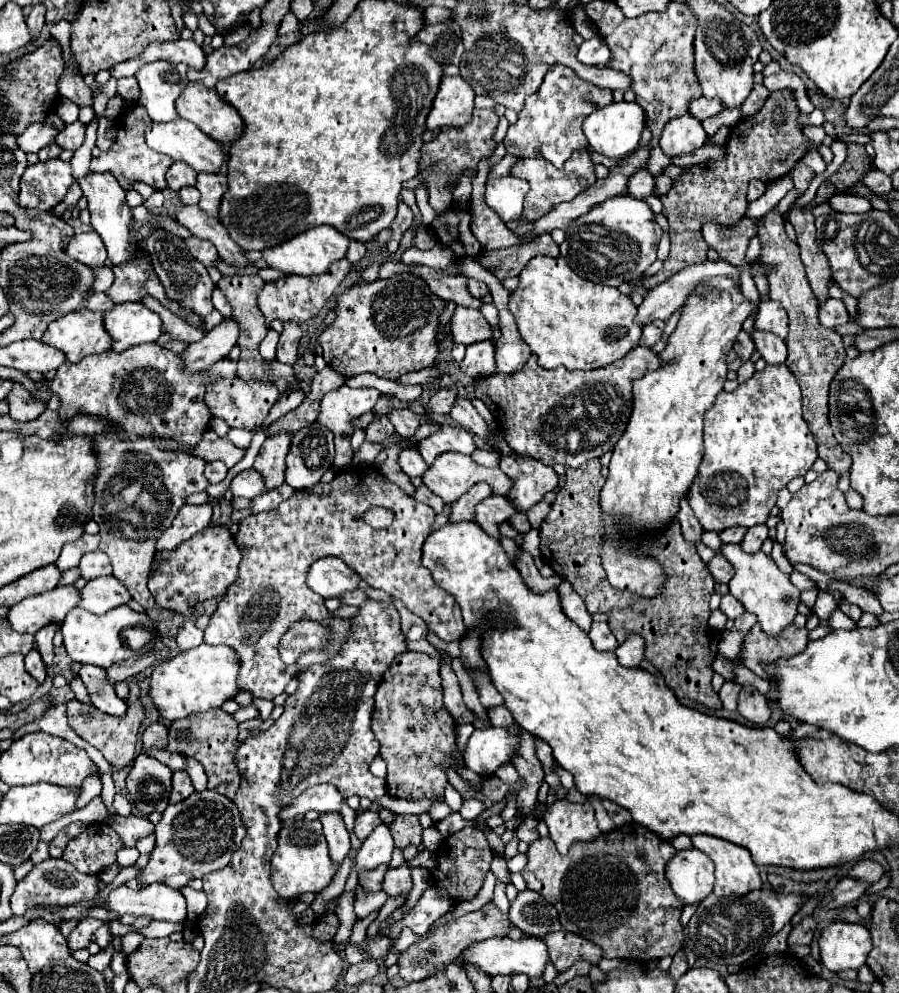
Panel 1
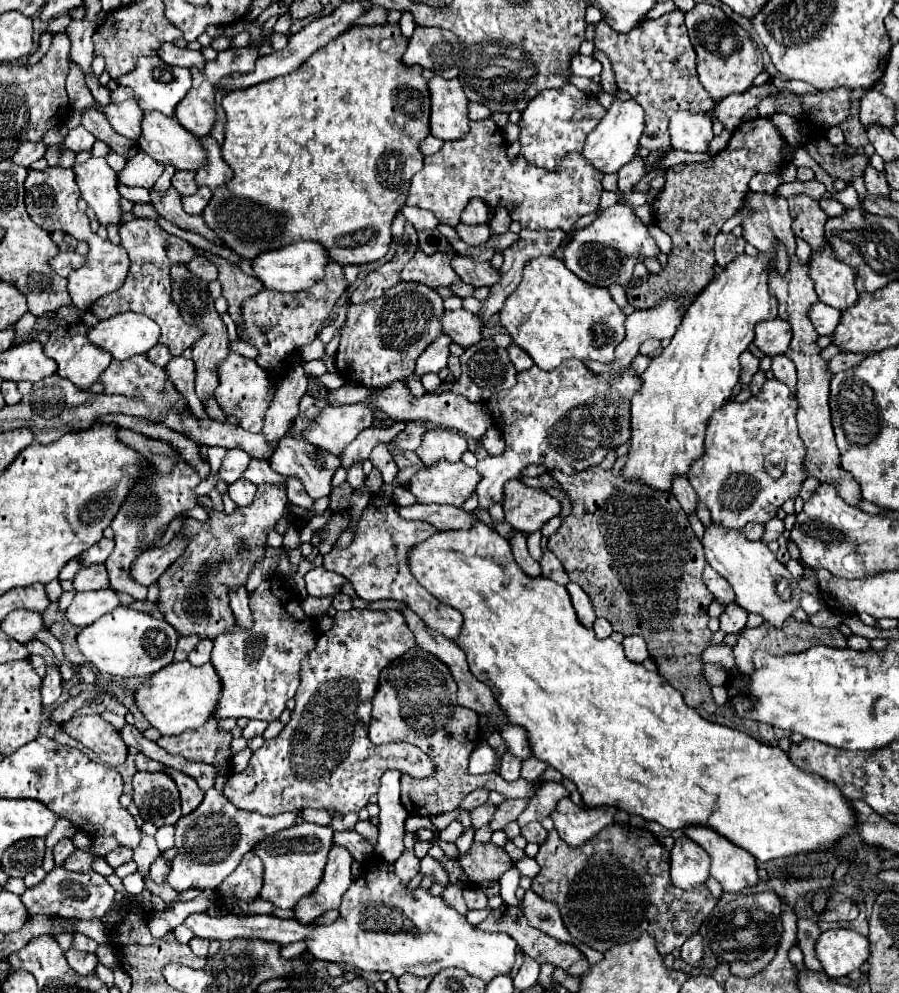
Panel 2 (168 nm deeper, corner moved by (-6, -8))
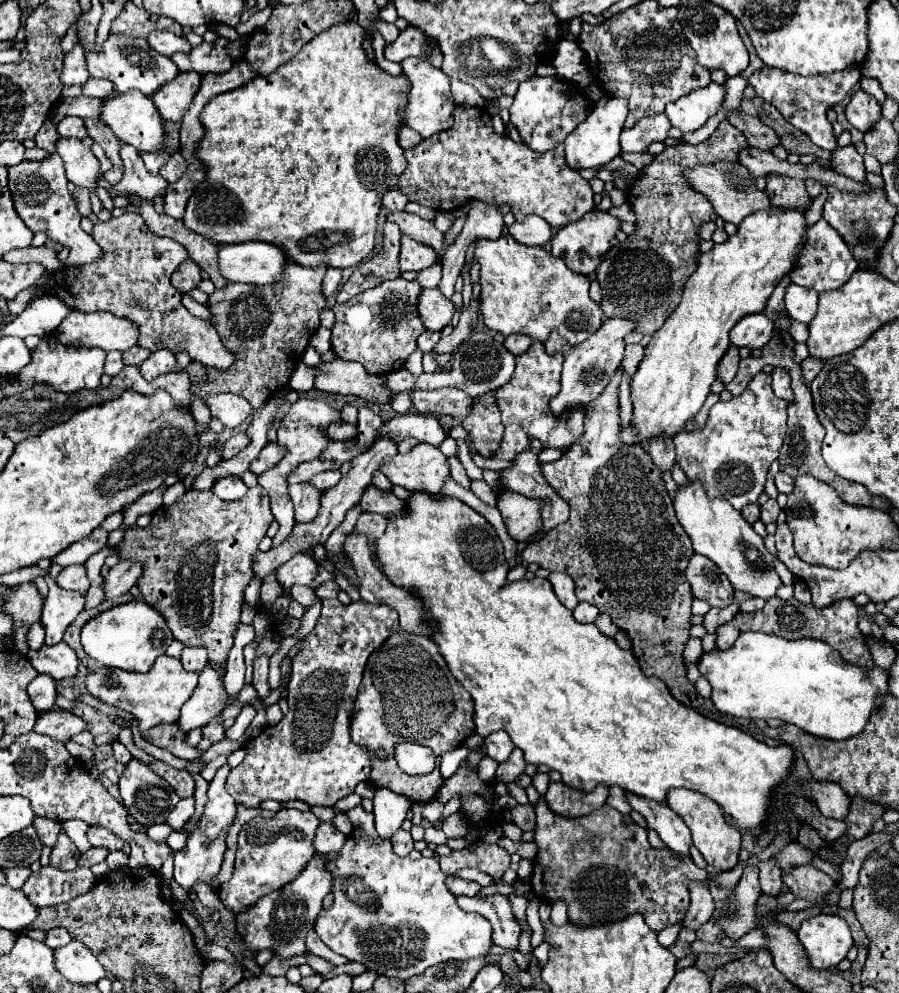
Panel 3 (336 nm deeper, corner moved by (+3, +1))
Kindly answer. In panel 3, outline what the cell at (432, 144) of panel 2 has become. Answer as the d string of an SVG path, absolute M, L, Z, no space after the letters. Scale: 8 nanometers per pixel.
M401 126L401 128L399 128L399 136L397 136L397 140L399 140L401 148L405 150L405 148L413 148L413 146L417 146L417 144L421 142L421 136L415 134L411 128Z

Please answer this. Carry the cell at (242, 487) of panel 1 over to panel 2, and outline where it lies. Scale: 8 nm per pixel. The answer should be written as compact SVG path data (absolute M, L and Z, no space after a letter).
M238 479L236 483L232 483L228 487L228 493L230 493L230 499L238 505L238 507L246 507L252 503L254 499L254 493L256 493L256 485L246 481L246 479Z

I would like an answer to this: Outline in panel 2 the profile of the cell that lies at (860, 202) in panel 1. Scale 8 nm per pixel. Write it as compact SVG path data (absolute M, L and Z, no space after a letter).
M820 199L820 207L828 217L840 217L842 213L846 213L846 207L836 199Z

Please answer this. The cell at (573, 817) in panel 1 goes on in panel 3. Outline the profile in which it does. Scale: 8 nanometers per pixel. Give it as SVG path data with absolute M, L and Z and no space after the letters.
M551 782L545 794L545 800L555 814L567 816L567 818L579 818L601 808L607 796L609 796L609 786L605 784L599 784L593 792L583 792L563 782Z

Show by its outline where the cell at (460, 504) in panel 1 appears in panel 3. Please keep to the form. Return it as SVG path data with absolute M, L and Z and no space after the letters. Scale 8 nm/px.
M533 342L531 348L517 358L517 368L511 380L495 390L497 406L501 410L501 418L505 424L505 434L499 452L495 454L497 460L515 460L517 454L529 448L529 436L541 440L545 448L561 448L567 450L581 434L583 434L583 416L585 410L573 410L565 418L555 420L547 414L549 400L559 392L559 376L561 376L561 358L563 356L547 356L543 344Z

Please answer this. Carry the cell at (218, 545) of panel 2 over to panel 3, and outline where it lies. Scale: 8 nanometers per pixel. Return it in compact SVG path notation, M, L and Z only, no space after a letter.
M259 484L251 488L243 500L231 504L219 500L211 490L187 490L175 504L161 506L159 510L155 510L149 526L127 528L123 540L117 546L117 554L121 560L131 558L143 564L143 572L137 580L141 596L149 606L157 608L165 616L175 640L191 648L203 646L209 654L209 664L213 668L225 668L229 650L233 648L235 630L239 626L243 592L253 578L251 560L271 522L273 514L269 508L267 492L263 492Z

